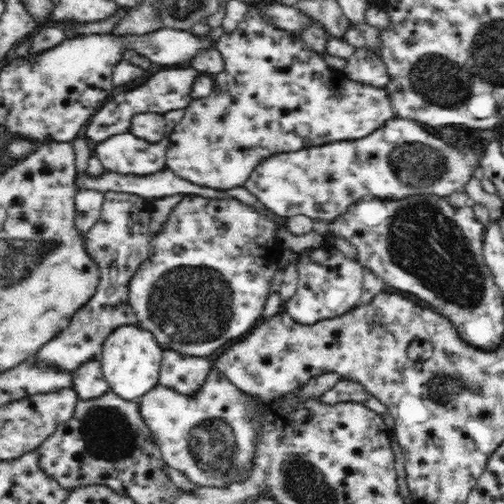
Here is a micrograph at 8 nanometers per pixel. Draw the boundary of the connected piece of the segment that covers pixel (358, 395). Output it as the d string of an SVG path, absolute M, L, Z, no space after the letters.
M342 378L334 388L327 390L320 396L322 404L333 405L339 402L358 402L376 414L382 415L387 412L386 406L382 404L373 394L370 394L362 384Z

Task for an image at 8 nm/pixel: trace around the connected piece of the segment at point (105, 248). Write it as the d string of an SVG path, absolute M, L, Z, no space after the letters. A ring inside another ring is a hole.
M108 191L104 193L100 218L87 232L85 248L100 271L96 292L71 318L68 326L56 338L40 347L33 357L37 364L46 364L60 370L76 370L83 362L100 358L106 337L124 325L137 325L138 319L129 305L129 282L140 264L148 258L151 244L150 214L153 201L136 194Z

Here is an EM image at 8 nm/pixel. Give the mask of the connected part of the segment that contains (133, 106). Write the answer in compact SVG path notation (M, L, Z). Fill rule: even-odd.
M192 67L165 68L151 75L141 86L112 96L96 111L86 126L87 138L101 143L114 135L130 134L132 118L137 114L156 113L164 116L173 110L184 110L192 102L190 94L198 74Z

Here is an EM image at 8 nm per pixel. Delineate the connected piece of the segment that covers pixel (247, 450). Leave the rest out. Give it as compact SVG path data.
M213 368L211 373L208 374L207 380L199 388L199 392L192 394L192 396L176 394L176 390L159 384L150 392L144 394L143 397L138 398L138 401L140 403L141 417L144 419L145 424L149 426L150 436L153 437L155 443L160 447L166 466L172 467L175 471L184 475L191 483L197 484L199 487L228 487L229 484L240 483L241 480L244 480L249 475L250 468L254 466L253 454L256 450L257 417L253 415L257 413L257 404L252 402L251 398L245 397L244 393L236 385L232 384L224 374L218 372L216 368Z

